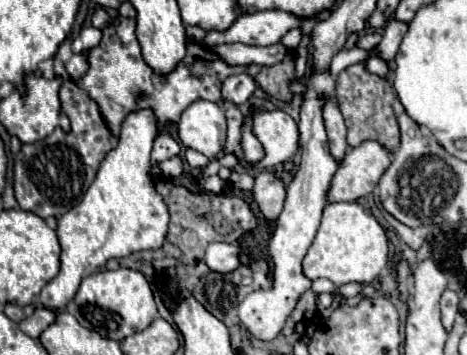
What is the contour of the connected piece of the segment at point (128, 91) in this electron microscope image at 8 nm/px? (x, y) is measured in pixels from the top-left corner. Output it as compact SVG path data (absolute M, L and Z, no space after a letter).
M117 16L109 22L109 26L103 30L101 44L89 50L87 58L89 70L81 80L77 80L77 86L99 104L101 114L105 116L109 130L115 136L119 134L123 118L131 110L139 110L139 106L155 106L155 114L159 114L159 126L163 128L165 122L177 122L181 112L197 98L219 102L221 84L225 78L245 72L243 66L227 66L227 62L223 62L213 50L207 50L203 44L189 40L183 62L179 62L175 74L167 74L167 82L163 82L163 78L157 76L141 58L139 42L135 36L135 20L123 16Z

